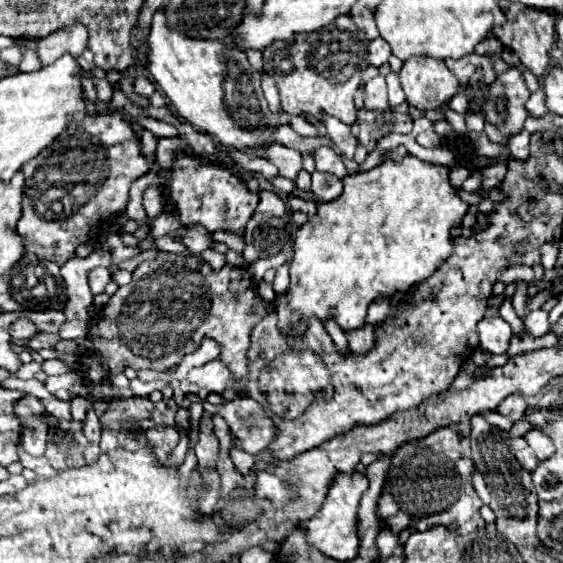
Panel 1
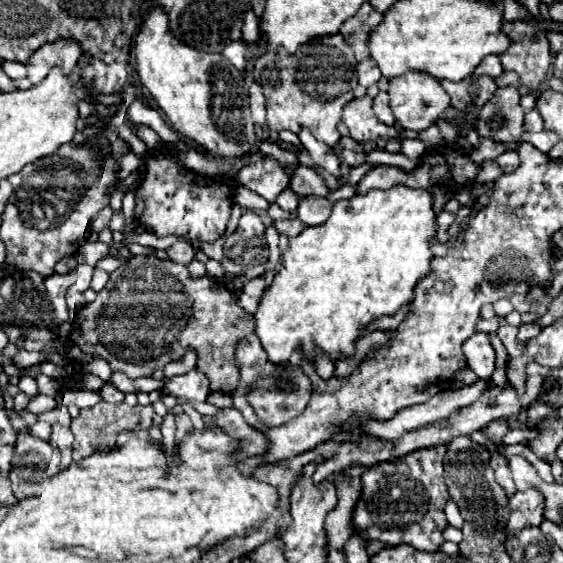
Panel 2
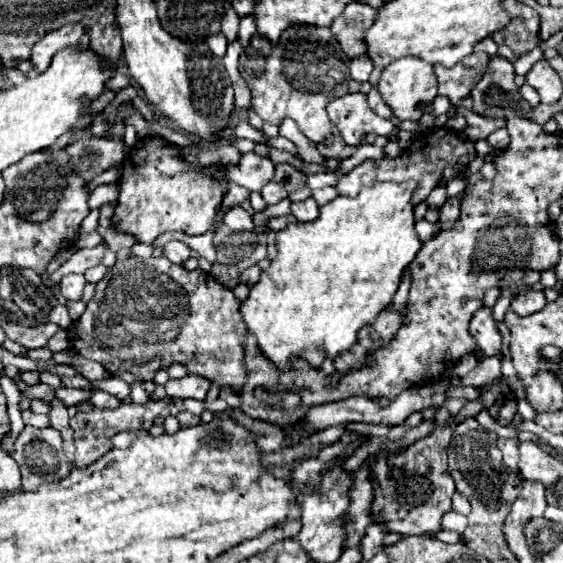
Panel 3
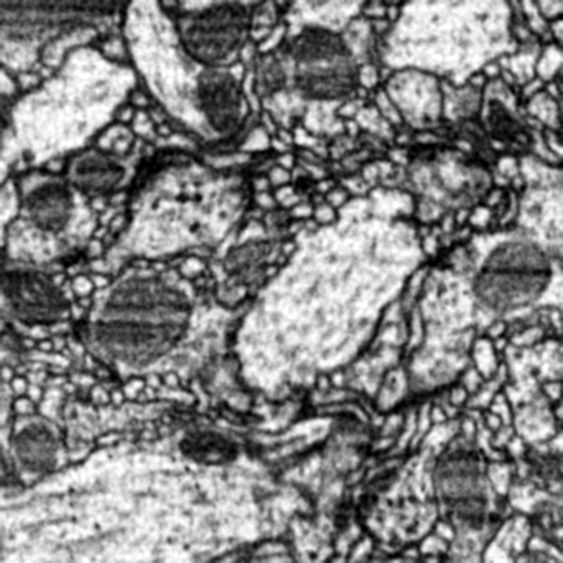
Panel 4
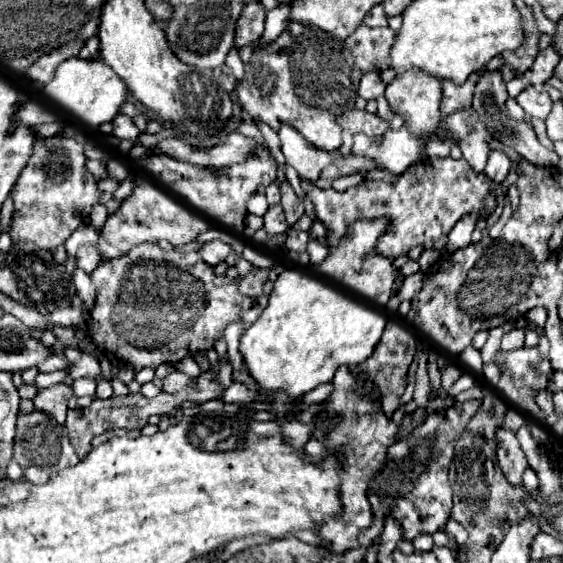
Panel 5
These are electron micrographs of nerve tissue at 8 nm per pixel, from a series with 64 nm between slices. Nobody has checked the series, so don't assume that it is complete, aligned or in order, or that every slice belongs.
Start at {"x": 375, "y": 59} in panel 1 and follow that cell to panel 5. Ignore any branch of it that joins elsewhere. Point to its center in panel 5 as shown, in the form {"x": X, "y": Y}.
{"x": 371, "y": 85}

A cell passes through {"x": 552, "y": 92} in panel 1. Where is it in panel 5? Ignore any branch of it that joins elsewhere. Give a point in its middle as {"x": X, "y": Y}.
{"x": 535, "y": 100}

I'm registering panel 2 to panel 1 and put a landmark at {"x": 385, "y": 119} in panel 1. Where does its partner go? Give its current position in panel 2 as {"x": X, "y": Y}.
{"x": 371, "y": 143}

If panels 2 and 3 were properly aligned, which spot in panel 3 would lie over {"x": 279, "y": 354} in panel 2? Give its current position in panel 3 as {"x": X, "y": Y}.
{"x": 278, "y": 346}

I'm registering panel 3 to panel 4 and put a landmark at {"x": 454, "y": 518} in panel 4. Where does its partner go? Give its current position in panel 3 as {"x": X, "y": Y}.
{"x": 469, "y": 494}

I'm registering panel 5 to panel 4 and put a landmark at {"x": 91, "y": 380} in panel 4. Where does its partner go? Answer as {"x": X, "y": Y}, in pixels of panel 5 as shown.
{"x": 98, "y": 377}

